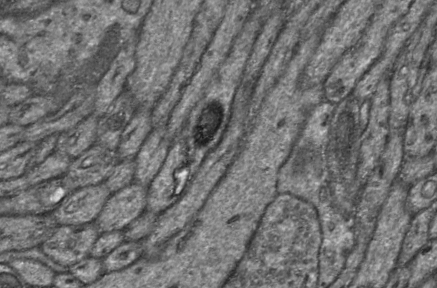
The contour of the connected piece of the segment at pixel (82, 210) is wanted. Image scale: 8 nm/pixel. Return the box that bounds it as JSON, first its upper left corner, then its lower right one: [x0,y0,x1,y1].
[54,181,112,225]

